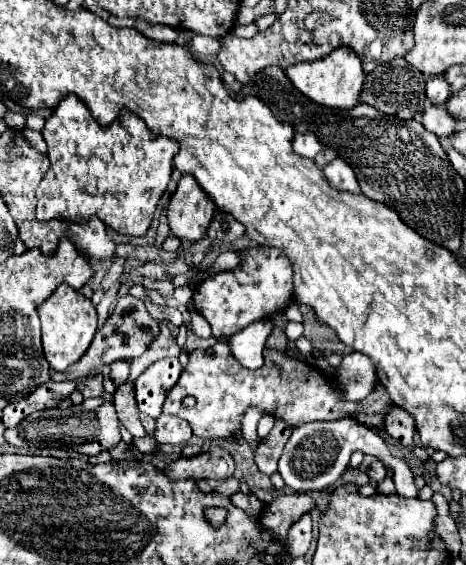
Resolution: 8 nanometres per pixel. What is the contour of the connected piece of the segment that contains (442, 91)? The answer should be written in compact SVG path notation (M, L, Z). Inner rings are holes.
M436 75L436 77L428 77L426 81L426 97L432 105L436 107L444 107L446 105L446 99L450 97L450 85L448 81L442 77L442 75Z

